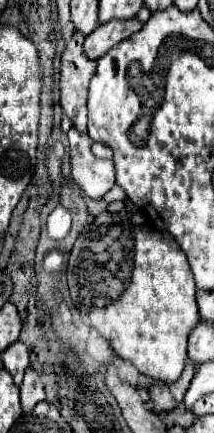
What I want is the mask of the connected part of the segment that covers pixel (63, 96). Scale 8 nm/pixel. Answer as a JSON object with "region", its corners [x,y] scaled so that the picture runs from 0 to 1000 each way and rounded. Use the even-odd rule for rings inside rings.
{"region":[[[346,76],[308,99],[280,145],[280,247],[336,279],[336,293],[402,307],[402,219],[411,192],[449,169],[449,145],[383,118],[383,76]]]}

